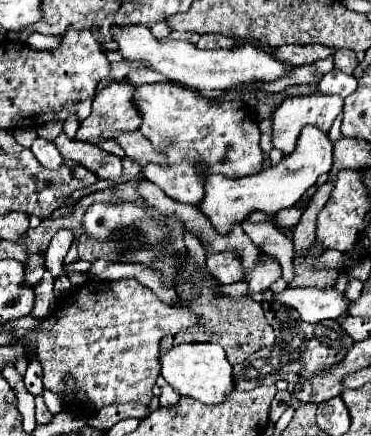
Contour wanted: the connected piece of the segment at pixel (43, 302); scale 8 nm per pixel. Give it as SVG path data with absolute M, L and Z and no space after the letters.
M44 269L44 277L42 281L34 287L34 291L38 293L38 299L34 301L34 309L32 309L32 315L36 319L44 319L52 313L52 309L56 307L56 297L54 297L54 291L52 291L52 285L54 285L54 277L50 275L48 269Z

